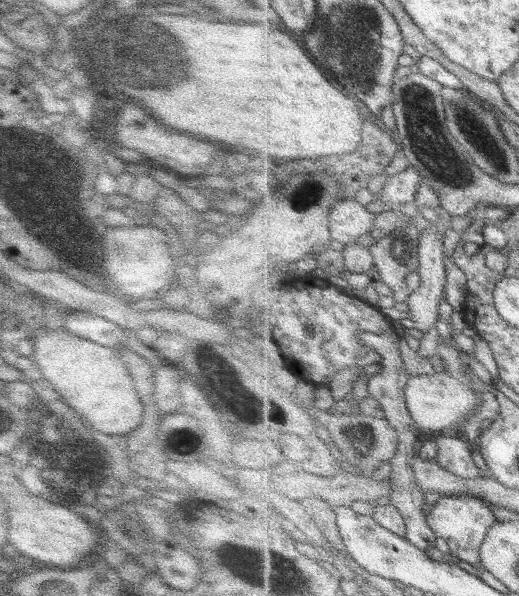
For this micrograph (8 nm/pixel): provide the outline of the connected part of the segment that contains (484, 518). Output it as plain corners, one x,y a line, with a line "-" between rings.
472,493
443,496
434,510
428,515
428,523
439,538
444,538
451,547
451,555
481,568
483,558
481,551
491,528
498,523
490,504

